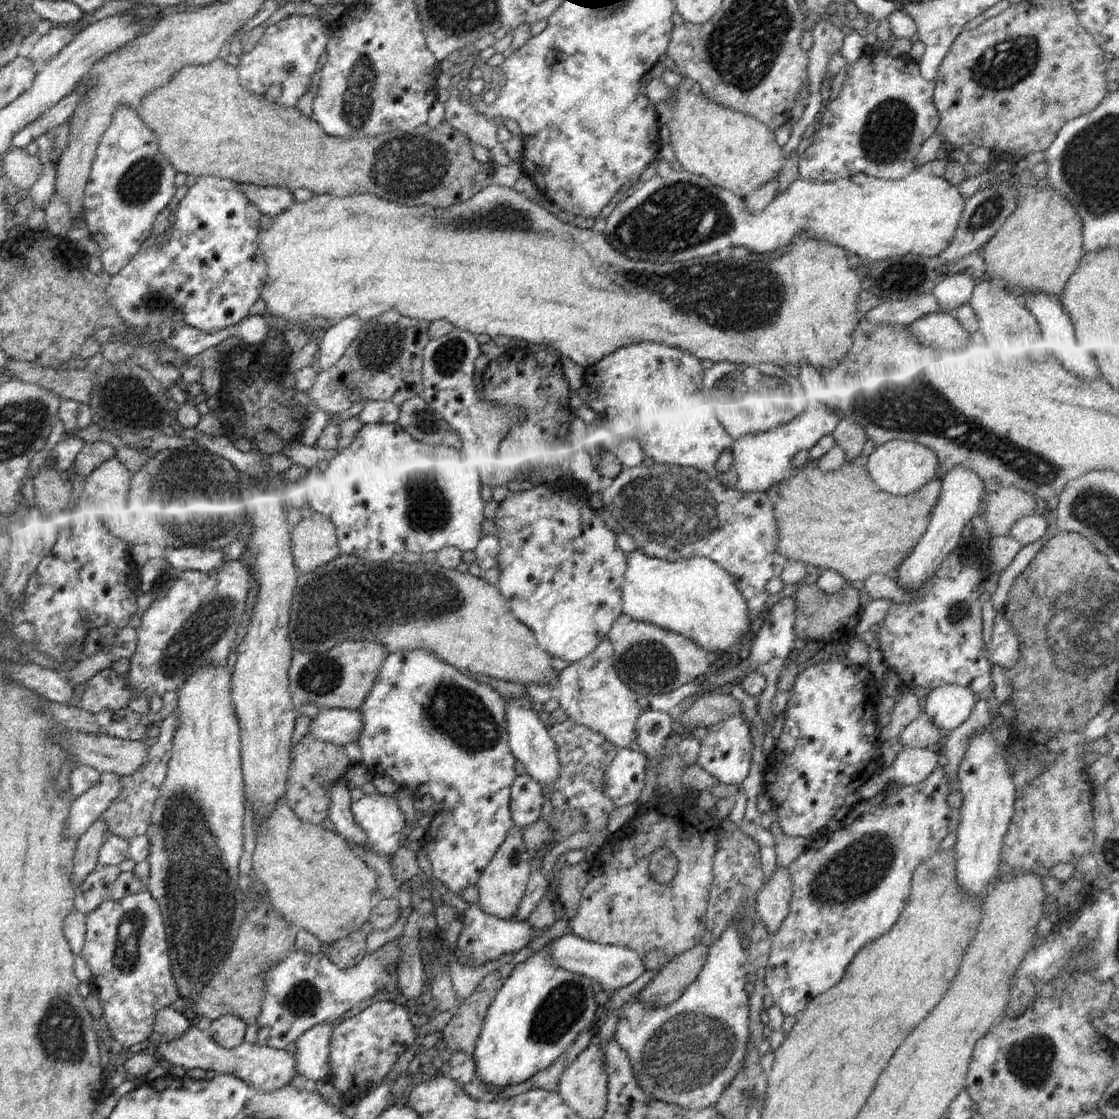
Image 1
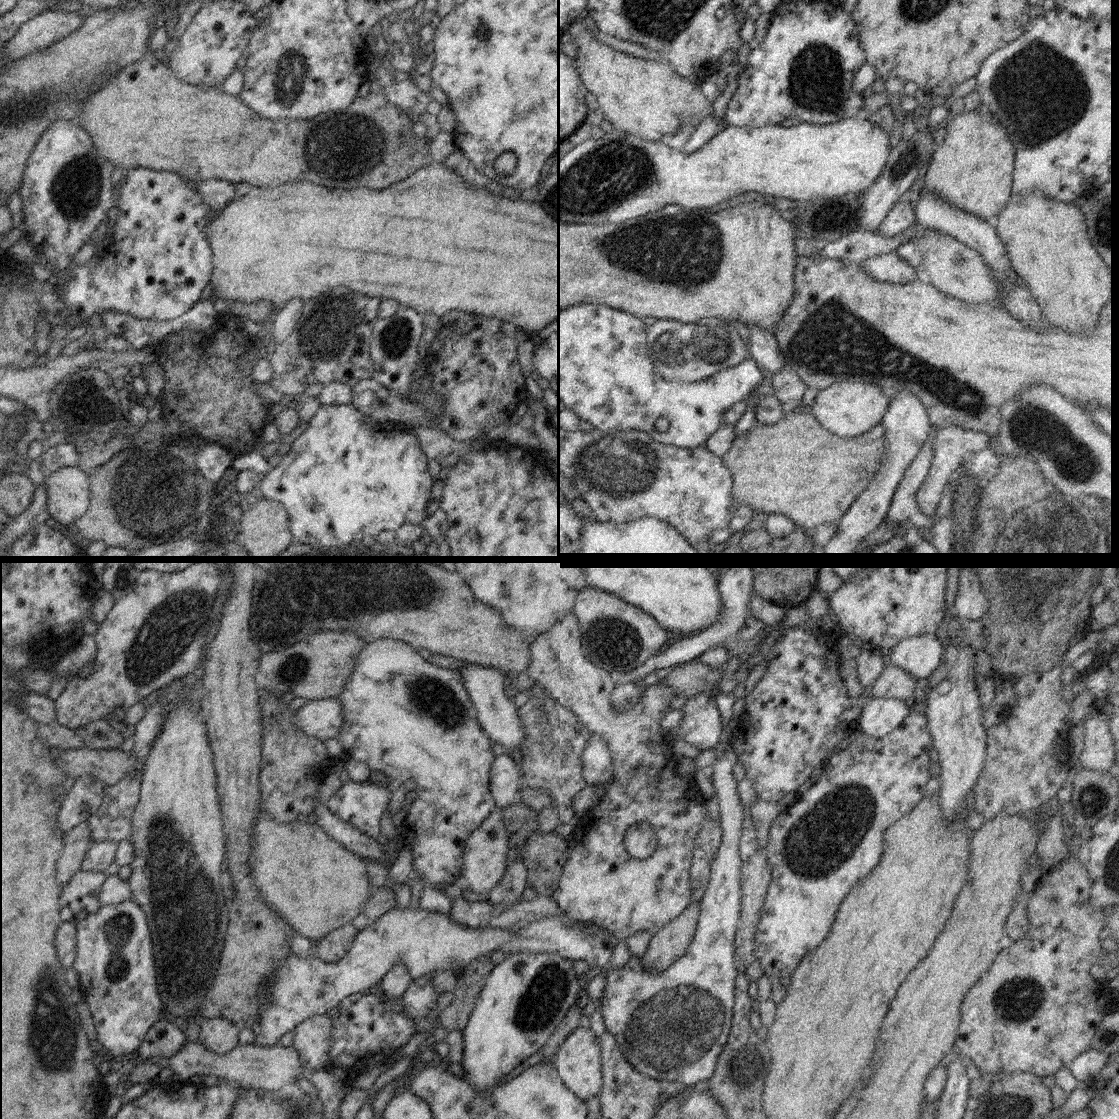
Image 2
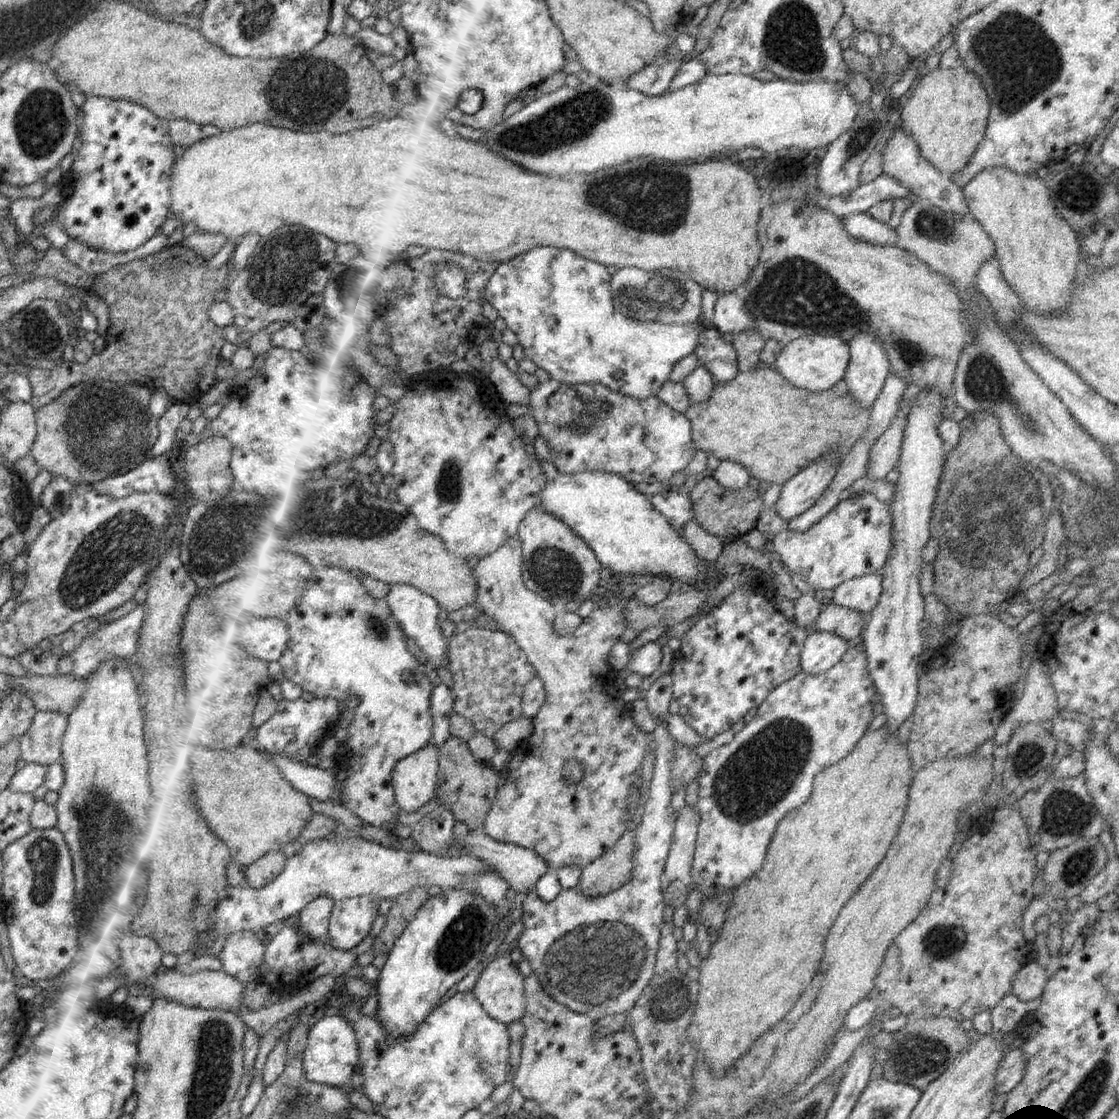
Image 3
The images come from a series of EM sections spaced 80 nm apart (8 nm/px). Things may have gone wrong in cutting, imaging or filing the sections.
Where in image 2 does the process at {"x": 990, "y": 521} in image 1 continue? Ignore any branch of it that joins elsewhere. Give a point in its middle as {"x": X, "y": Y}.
{"x": 953, "y": 446}

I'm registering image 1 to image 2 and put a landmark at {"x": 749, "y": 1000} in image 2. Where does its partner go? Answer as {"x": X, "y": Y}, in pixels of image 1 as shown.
{"x": 760, "y": 1034}

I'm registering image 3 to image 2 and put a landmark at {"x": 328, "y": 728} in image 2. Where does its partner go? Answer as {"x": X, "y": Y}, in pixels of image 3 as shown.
{"x": 263, "y": 650}

